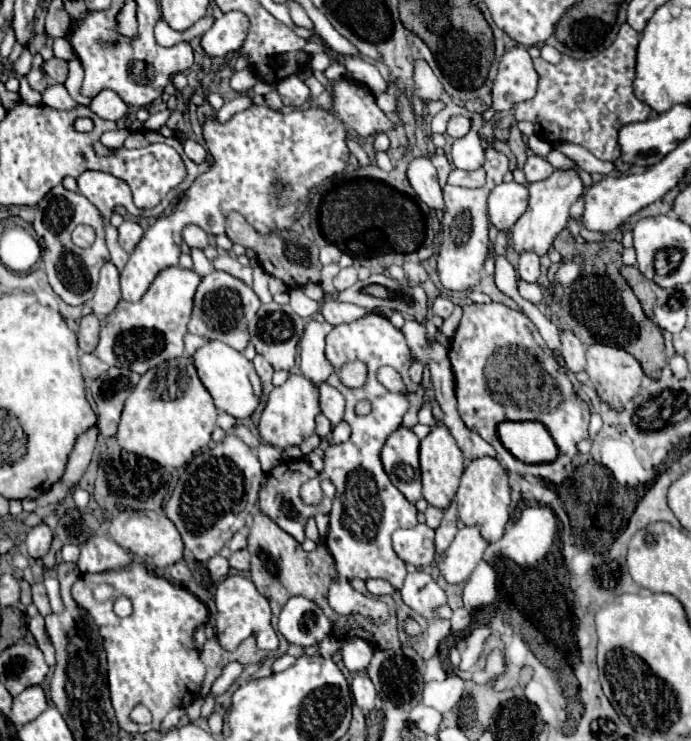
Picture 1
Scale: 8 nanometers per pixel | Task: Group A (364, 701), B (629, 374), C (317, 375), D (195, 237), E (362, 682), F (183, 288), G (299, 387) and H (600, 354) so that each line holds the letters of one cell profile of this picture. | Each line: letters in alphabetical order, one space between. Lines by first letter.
A E
B H
C
D
F
G

